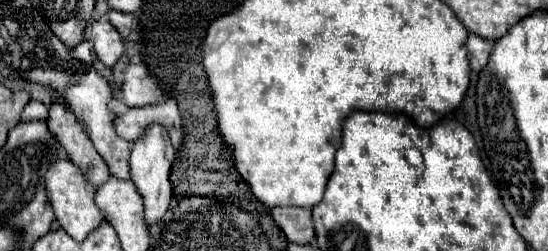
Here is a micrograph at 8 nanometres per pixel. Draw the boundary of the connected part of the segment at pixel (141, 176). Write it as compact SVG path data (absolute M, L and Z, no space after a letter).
M155 124L151 126L141 140L137 140L137 144L131 150L131 158L129 158L129 166L131 166L131 182L135 184L135 188L139 190L141 198L143 198L143 206L145 206L145 224L153 226L161 220L161 216L165 216L165 212L169 210L169 202L171 202L171 184L169 184L169 170L171 164L175 160L175 150L167 138L167 132Z

